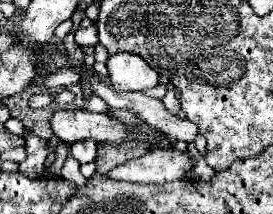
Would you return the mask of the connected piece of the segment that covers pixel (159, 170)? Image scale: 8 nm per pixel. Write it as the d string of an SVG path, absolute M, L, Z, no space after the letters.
M175 148L169 150L151 150L137 160L129 160L117 168L113 168L107 176L113 180L127 182L173 182L181 180L185 172L193 170L191 154L179 152Z

